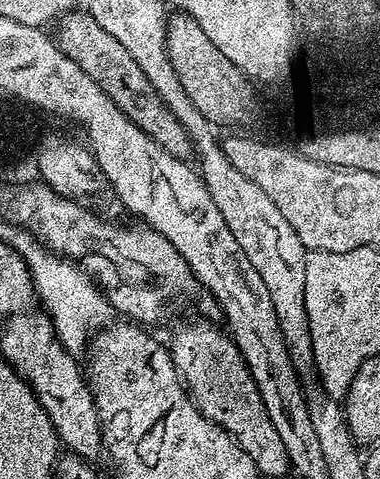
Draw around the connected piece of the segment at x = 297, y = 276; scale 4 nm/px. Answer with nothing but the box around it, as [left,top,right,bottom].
[191,140,311,369]

